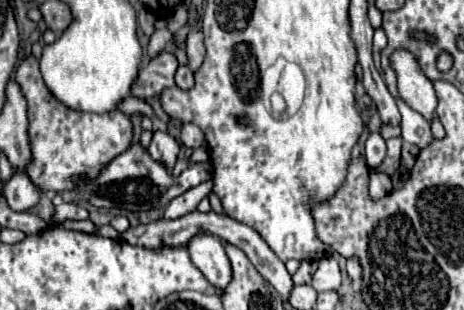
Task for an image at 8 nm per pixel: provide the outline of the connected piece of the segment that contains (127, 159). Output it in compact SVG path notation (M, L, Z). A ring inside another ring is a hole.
M134 144L130 146L126 152L122 152L120 156L112 158L102 170L100 176L96 178L80 178L80 180L72 180L74 184L74 194L82 200L86 200L92 206L98 208L122 208L122 210L150 210L150 208L164 208L168 206L168 202L176 196L180 196L182 192L186 192L188 188L200 184L202 180L208 180L210 176L210 162L198 162L198 164L190 164L180 176L172 176L166 172L164 164L152 160L148 156L148 152L140 146Z

